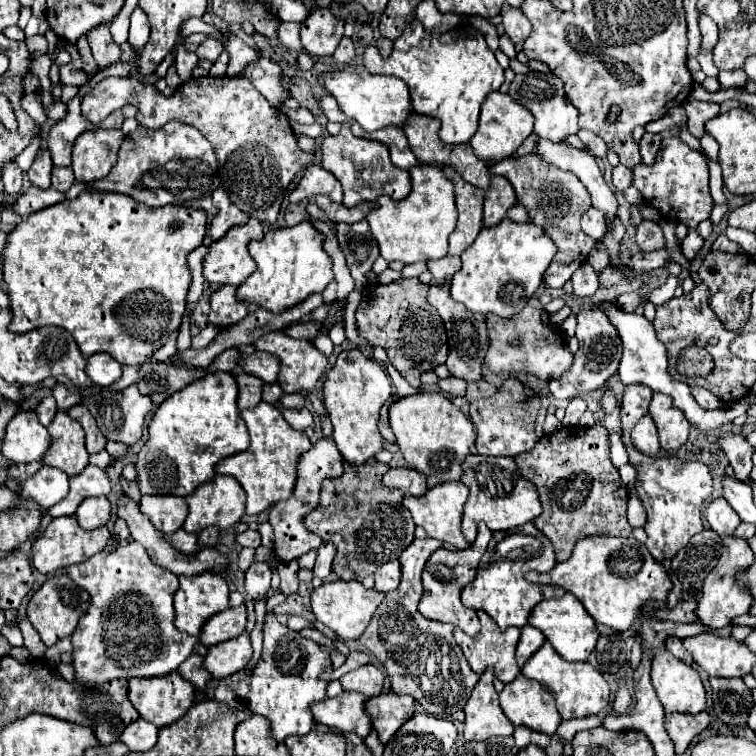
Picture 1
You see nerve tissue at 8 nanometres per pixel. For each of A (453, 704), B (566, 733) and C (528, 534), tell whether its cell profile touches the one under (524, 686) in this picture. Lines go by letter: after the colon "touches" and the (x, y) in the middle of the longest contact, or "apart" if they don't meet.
A: apart
B: touches (557, 727)
C: apart

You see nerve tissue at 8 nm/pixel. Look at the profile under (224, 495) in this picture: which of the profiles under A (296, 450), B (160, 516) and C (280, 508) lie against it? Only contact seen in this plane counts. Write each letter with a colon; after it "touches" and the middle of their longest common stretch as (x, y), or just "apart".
A: touches (239, 484)
B: touches (187, 511)
C: apart

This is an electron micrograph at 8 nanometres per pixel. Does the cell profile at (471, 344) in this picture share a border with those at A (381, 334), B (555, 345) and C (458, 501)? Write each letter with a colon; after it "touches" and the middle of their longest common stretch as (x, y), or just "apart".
A: touches (442, 321)
B: touches (487, 343)
C: apart

